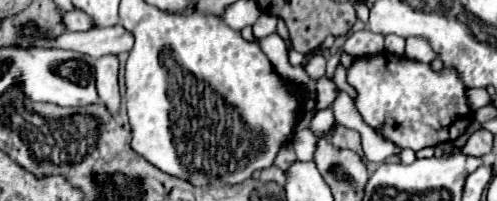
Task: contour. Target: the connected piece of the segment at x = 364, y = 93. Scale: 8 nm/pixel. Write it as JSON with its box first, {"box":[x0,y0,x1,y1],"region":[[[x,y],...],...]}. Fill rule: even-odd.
{"box":[347,50,471,150],"region":[[[383,50],[369,58],[357,58],[353,66],[347,70],[347,80],[357,90],[355,104],[363,120],[401,148],[421,150],[425,146],[435,146],[437,142],[445,142],[449,138],[455,140],[471,120],[471,110],[465,102],[465,84],[459,80],[453,68],[445,68],[443,72],[433,72],[429,64],[401,58]]]}

